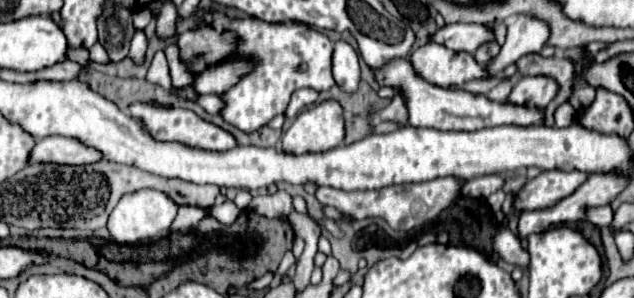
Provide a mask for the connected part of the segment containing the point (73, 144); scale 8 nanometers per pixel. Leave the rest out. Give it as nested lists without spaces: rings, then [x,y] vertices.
[[[49,136],[43,140],[37,140],[27,164],[69,164],[69,166],[79,166],[79,164],[93,164],[101,160],[101,154],[95,148],[87,148],[81,142],[73,138],[63,138],[63,136]]]

